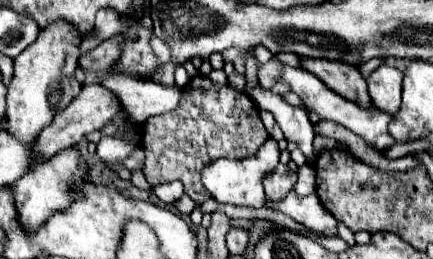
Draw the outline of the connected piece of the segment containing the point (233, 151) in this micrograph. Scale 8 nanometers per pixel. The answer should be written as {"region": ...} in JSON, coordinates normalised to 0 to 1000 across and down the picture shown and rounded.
{"region":[[[453,293],[430,324],[420,394],[406,425],[374,448],[351,448],[333,471],[333,680],[346,718],[393,703],[393,687],[416,695],[425,710],[425,741],[453,788],[467,788],[490,757],[462,703],[462,656],[499,610],[554,618],[584,602],[591,571],[600,571],[614,541],[619,510],[596,448],[596,417],[568,355],[490,324],[476,293]]]}

